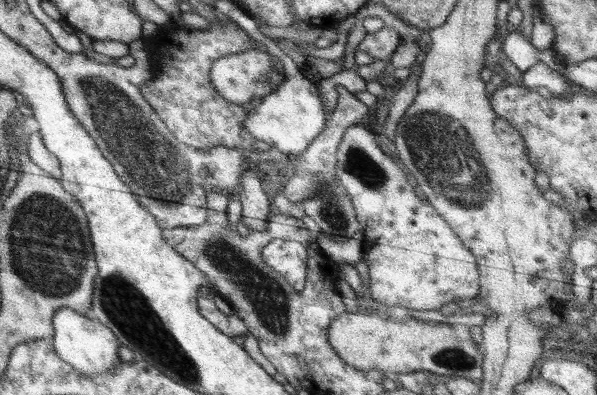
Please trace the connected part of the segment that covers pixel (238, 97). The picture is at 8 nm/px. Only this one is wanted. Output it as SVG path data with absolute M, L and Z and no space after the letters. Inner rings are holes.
M251 49L243 53L235 53L231 57L223 57L223 59L214 61L210 71L211 83L225 100L249 106L253 97L261 99L280 87L284 76L278 76L274 72L278 64L278 61L268 52ZM270 77L272 77L272 85L268 84Z

